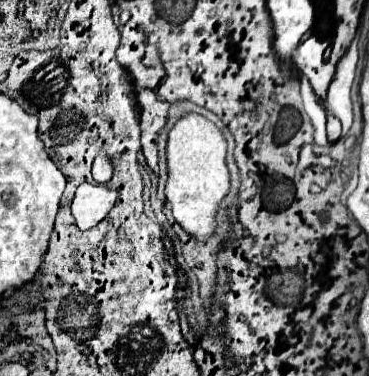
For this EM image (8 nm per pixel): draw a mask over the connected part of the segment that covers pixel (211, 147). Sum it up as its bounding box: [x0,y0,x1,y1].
[166,113,230,241]

